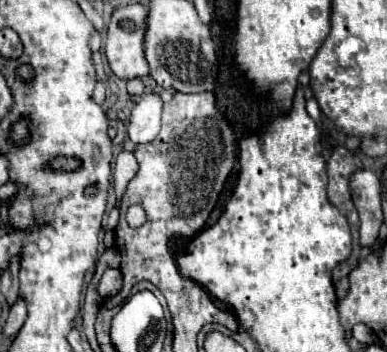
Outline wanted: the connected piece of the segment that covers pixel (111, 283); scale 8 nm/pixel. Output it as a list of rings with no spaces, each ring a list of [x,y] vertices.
[[[107,269],[97,285],[97,291],[103,299],[107,297],[113,297],[121,291],[121,285],[123,285],[123,279],[121,279],[121,271],[119,269]]]

